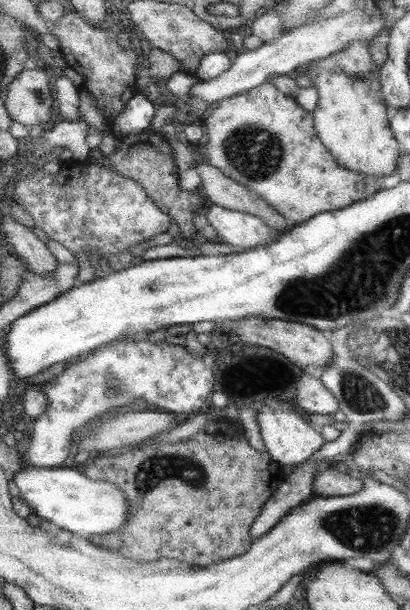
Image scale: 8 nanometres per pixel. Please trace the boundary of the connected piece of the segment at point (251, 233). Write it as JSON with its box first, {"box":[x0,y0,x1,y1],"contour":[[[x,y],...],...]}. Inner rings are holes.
{"box":[206,204,268,250],"contour":[[[212,204],[206,210],[207,218],[216,228],[220,237],[229,245],[238,245],[249,250],[268,241],[268,224],[250,212],[234,211]]]}

